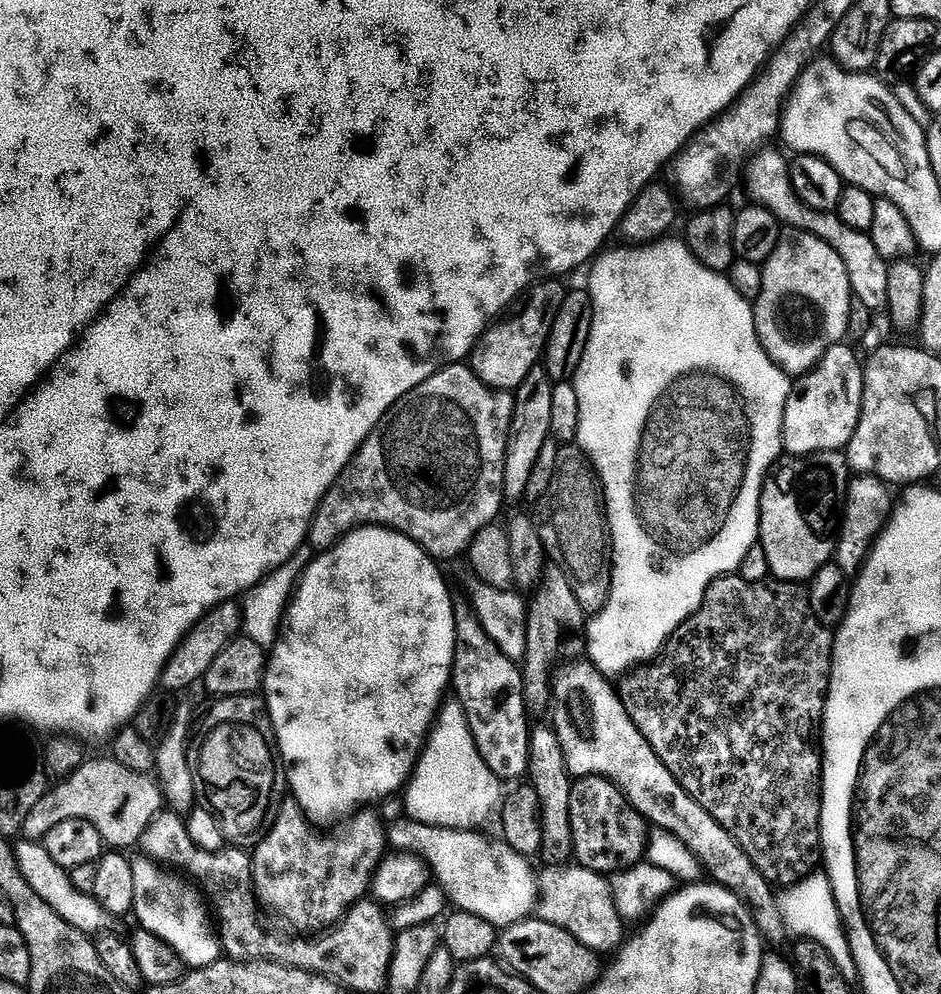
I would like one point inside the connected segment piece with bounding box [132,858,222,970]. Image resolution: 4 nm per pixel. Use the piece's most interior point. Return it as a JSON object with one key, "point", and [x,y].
{"point":[165,906]}

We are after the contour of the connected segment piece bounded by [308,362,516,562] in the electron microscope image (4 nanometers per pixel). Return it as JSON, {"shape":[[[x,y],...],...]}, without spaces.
{"shape":[[[467,363],[449,364],[435,372],[426,382],[422,382],[414,390],[410,390],[400,399],[397,404],[384,416],[384,422],[377,426],[368,435],[366,442],[357,452],[348,469],[338,477],[336,481],[340,483],[340,492],[332,488],[326,495],[324,501],[320,503],[320,508],[316,512],[316,517],[312,520],[312,527],[308,530],[308,540],[317,553],[327,552],[336,543],[353,532],[356,528],[365,526],[379,526],[390,528],[394,532],[400,532],[403,536],[409,536],[416,544],[419,544],[433,560],[443,562],[452,560],[455,556],[463,557],[468,551],[468,546],[472,540],[488,524],[497,523],[500,507],[506,504],[504,499],[504,467],[506,466],[506,454],[508,453],[508,435],[512,425],[512,415],[516,409],[516,398],[512,392],[497,392],[496,389],[486,386],[478,374],[472,372]]]}

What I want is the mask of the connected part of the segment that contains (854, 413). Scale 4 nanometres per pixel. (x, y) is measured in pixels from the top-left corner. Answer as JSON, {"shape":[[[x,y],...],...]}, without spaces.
{"shape":[[[841,342],[830,346],[816,367],[804,373],[792,385],[792,392],[784,411],[784,452],[788,456],[813,456],[815,452],[838,452],[847,449],[854,438],[854,430],[860,421],[864,401],[864,364],[856,357],[851,343]]]}

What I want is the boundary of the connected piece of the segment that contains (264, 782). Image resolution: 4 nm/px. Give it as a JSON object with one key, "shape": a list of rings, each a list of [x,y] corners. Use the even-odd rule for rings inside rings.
{"shape":[[[259,695],[229,696],[215,701],[200,728],[200,753],[194,756],[194,772],[198,777],[207,807],[215,812],[225,837],[236,846],[255,846],[274,826],[278,810],[286,799],[286,780],[282,775],[282,757],[276,744],[276,731],[265,701]]]}

